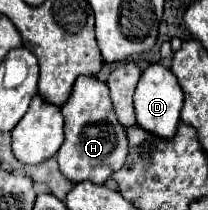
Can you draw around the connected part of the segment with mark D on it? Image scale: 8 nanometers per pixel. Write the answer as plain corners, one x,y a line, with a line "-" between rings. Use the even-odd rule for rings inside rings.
152,63
142,71
142,77
140,77
136,93
134,93
136,121
146,131
150,131
162,139
170,139
176,133
176,127
180,123
182,101
184,101
184,93
180,89
178,79
172,75
172,71
168,67
164,67
162,63

